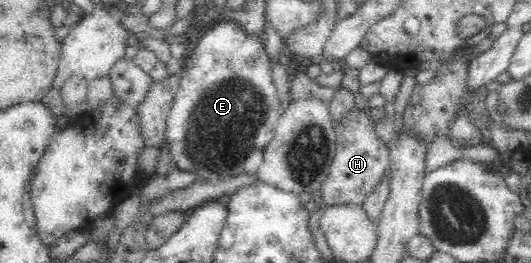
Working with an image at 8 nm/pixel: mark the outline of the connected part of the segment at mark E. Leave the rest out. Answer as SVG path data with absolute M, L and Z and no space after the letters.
M217 20L211 26L207 27L198 40L192 44L188 50L188 54L183 59L184 67L182 70L182 76L180 78L180 84L178 92L175 94L172 108L170 109L165 132L165 142L170 145L170 153L172 153L172 159L176 161L178 168L182 170L188 170L198 177L198 180L206 180L210 182L216 182L216 180L226 180L239 174L247 172L257 172L257 169L264 161L264 152L267 146L272 141L275 128L278 119L281 115L281 103L280 95L272 83L272 73L270 58L265 49L265 40L262 35L256 35L256 33L250 33L246 29L242 28L238 22L230 20Z

